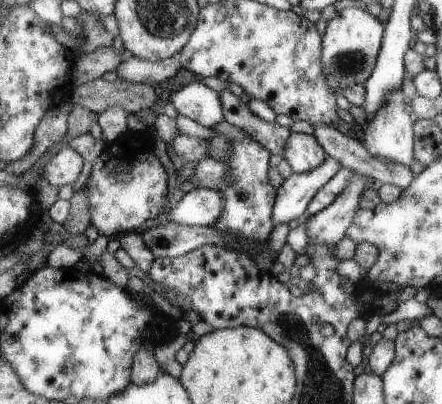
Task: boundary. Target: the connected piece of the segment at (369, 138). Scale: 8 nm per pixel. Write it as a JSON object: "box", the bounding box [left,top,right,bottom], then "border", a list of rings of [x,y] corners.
{"box":[363,88,417,166],"border":[[[399,88],[387,98],[387,104],[369,120],[367,130],[363,132],[365,148],[368,148],[373,156],[379,156],[403,166],[411,166],[417,158],[414,156],[414,122],[409,114],[410,106],[407,98]]]}

